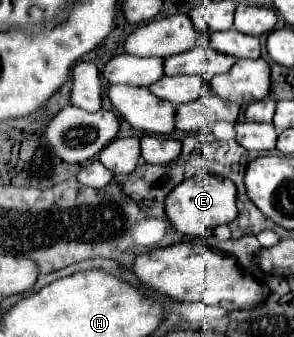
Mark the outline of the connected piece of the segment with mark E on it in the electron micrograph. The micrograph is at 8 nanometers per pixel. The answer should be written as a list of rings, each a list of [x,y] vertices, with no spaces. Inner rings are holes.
[[[218,176],[208,178],[188,178],[186,182],[178,184],[168,196],[166,196],[166,216],[176,232],[190,236],[190,238],[202,238],[206,236],[206,230],[216,228],[220,224],[230,224],[234,216],[238,214],[236,208],[236,186]]]

